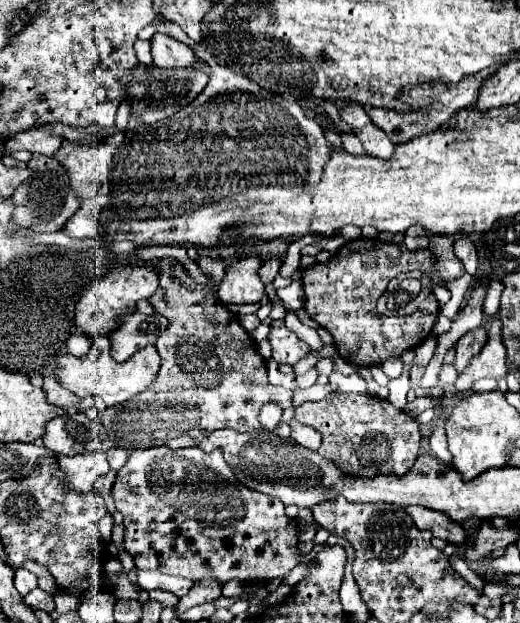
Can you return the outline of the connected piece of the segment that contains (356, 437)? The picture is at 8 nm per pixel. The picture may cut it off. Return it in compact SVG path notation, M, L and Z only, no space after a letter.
M333 392L321 402L305 402L299 406L295 418L319 428L323 444L317 452L355 476L373 476L373 470L375 474L403 476L419 454L421 432L415 418L395 408L389 400L379 400L371 394Z

